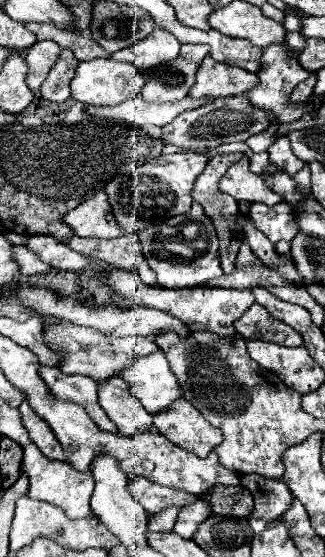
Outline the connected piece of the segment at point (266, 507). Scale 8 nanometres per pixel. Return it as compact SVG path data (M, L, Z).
M246 474L242 484L254 496L254 512L250 514L248 522L256 534L262 532L266 524L272 522L272 518L282 516L292 502L292 494L288 494L286 484L264 478L260 474Z

